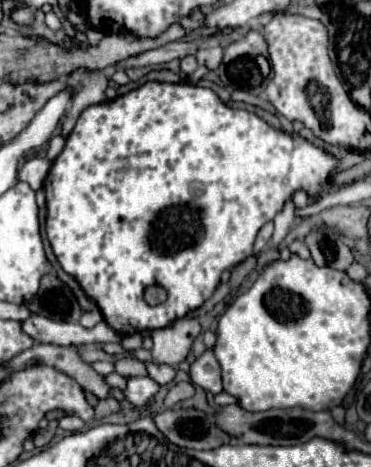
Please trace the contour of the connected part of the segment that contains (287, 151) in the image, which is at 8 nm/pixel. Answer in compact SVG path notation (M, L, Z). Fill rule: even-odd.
M147 82L143 86L139 86L137 90L119 96L115 100L103 102L103 104L95 104L87 110L81 112L71 138L67 138L67 144L63 148L63 152L59 154L57 162L51 166L43 190L47 194L47 238L51 242L51 248L61 264L61 268L71 274L83 288L83 292L99 306L103 320L115 330L119 332L121 338L143 332L143 330L157 330L157 328L167 328L173 322L177 322L179 318L183 318L185 314L197 310L205 300L211 298L211 294L215 292L215 288L219 286L221 274L225 270L233 270L237 264L241 264L247 256L253 254L253 242L255 236L259 232L259 228L273 220L275 216L263 216L263 206L267 204L277 204L277 212L283 208L285 200L289 200L293 196L295 190L303 188L309 196L319 196L323 190L329 188L329 172L337 166L337 160L327 154L323 148L313 146L307 140L301 138L293 138L285 132L279 132L275 128L271 128L265 120L261 120L257 114L247 112L247 110L235 110L225 106L219 96L209 90L209 88L201 88L201 86L193 86L193 84L163 84L163 82ZM133 160L139 160L137 164L141 164L141 160L147 160L147 164L143 166L133 166ZM123 164L131 164L131 168L127 172L119 172L119 168ZM147 286L163 286L167 292L167 300L157 304L157 306L149 306L143 298L143 292Z

